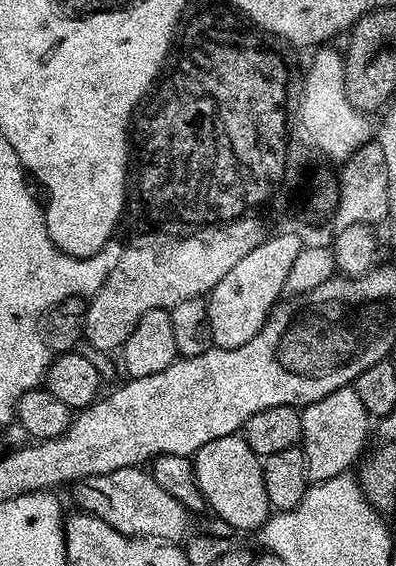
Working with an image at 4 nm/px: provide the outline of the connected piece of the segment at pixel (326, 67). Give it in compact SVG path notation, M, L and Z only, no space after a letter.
M323 45L321 54L314 60L313 73L308 76L306 83L307 86L303 89L305 100L302 103L301 110L302 120L309 129L310 135L313 135L314 142L320 143L325 151L329 151L333 161L349 159L355 153L354 148L357 147L357 144L368 138L369 127L365 123L365 118L361 119L362 112L351 105L351 101L345 92L345 60L342 52L336 51L333 45Z

